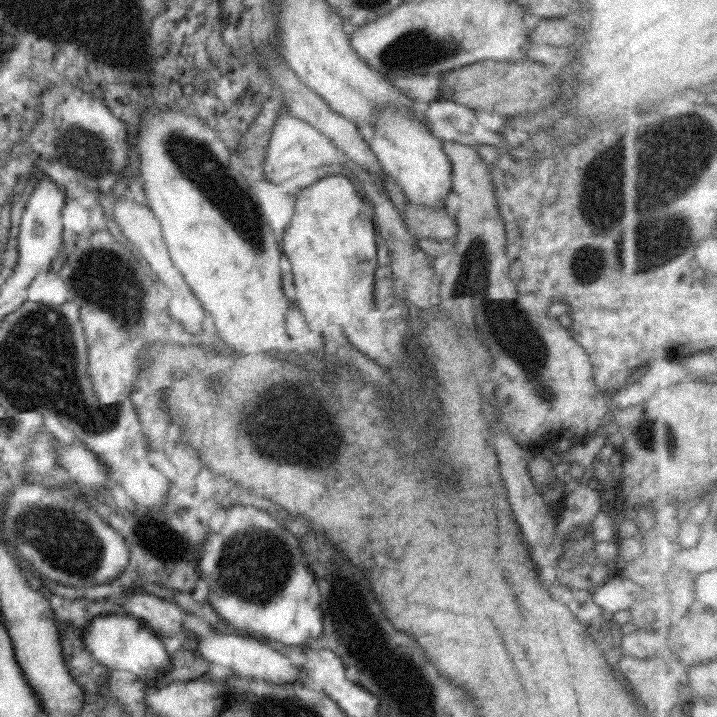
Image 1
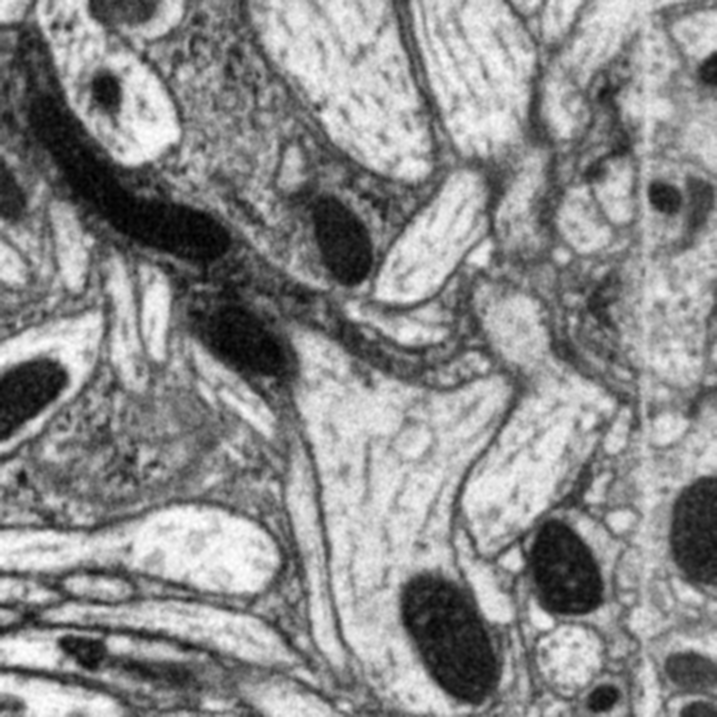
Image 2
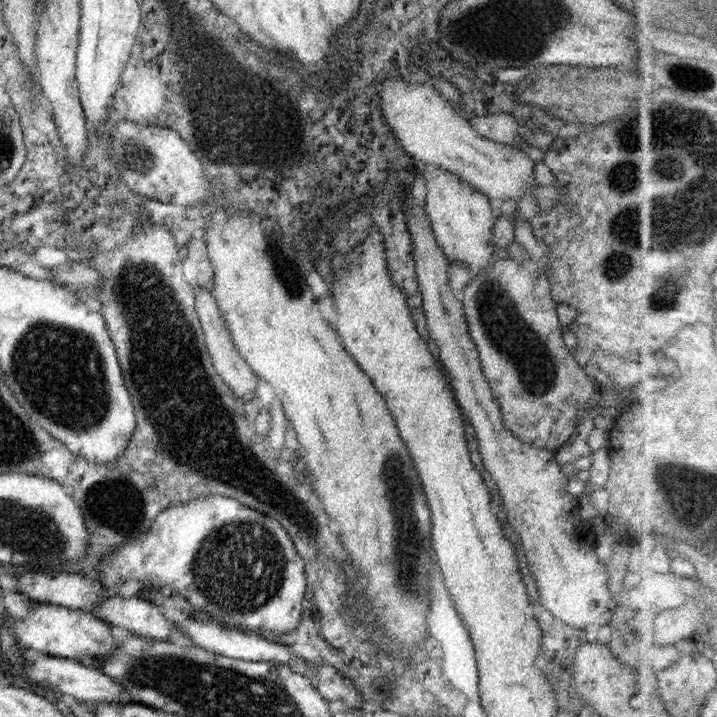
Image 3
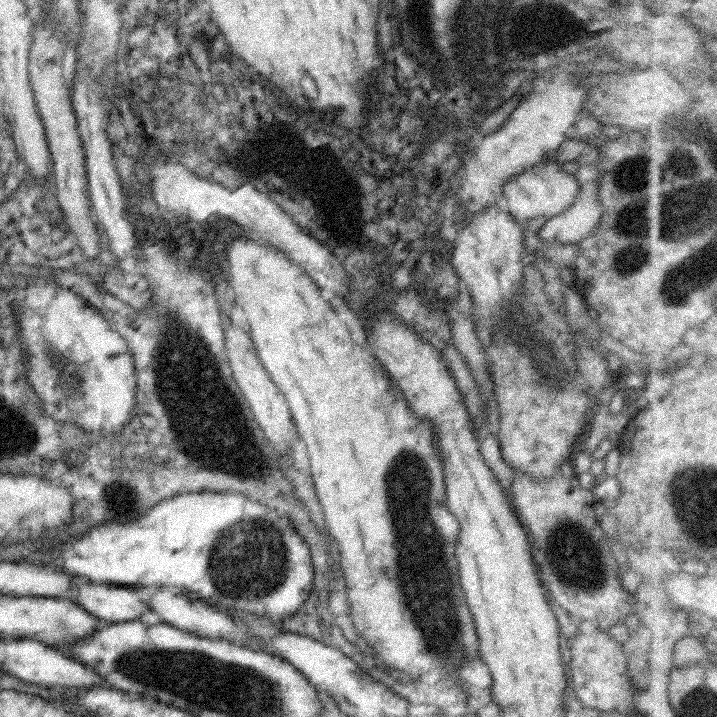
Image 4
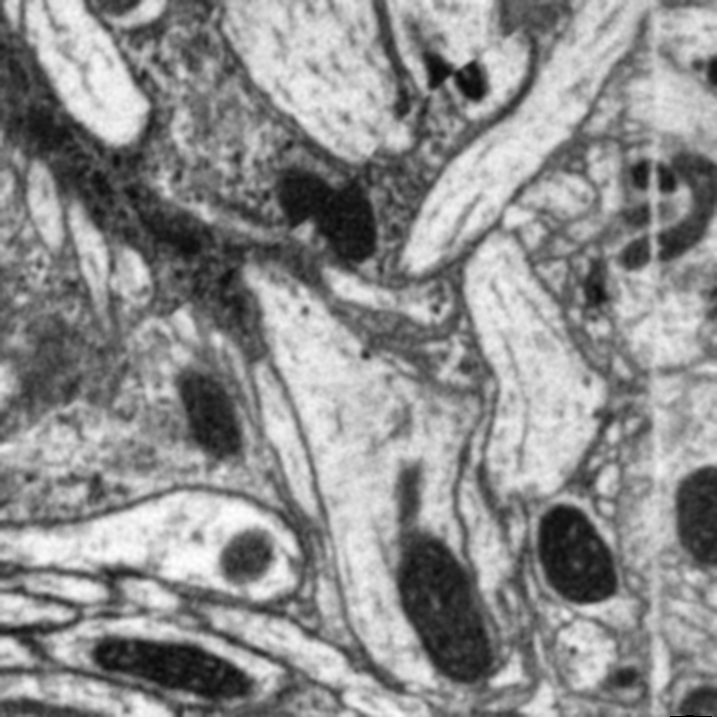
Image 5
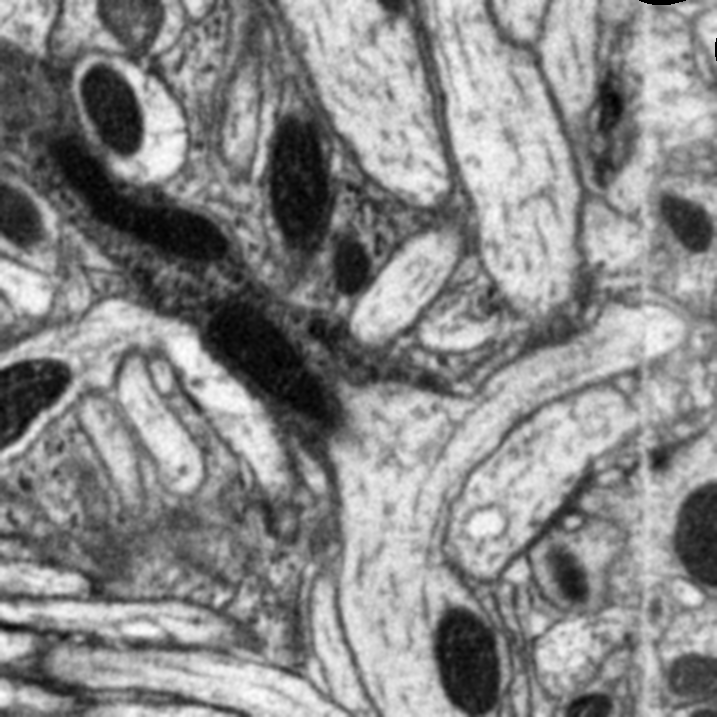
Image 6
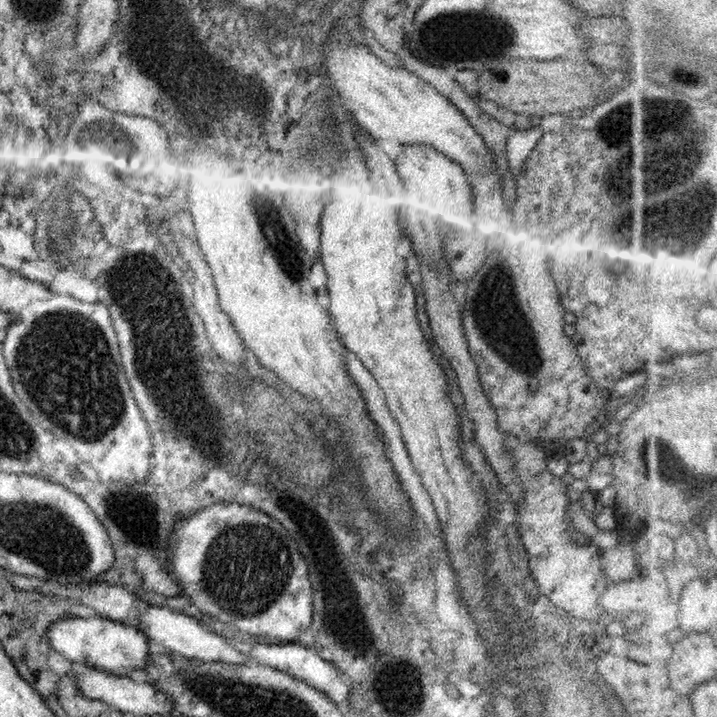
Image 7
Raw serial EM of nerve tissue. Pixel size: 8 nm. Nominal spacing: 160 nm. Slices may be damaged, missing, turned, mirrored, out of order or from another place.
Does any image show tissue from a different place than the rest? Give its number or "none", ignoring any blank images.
none

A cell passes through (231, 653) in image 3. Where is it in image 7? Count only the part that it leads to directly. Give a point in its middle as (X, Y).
(309, 664)

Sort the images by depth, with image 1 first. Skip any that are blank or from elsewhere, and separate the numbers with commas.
1, 7, 3, 4, 5, 2, 6

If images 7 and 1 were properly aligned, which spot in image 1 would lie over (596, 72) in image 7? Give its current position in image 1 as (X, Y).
(589, 76)

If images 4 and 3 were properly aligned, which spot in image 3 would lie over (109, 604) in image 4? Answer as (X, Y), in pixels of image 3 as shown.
(99, 608)

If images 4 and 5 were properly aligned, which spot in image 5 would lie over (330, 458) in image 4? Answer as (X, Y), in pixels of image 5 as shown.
(329, 454)

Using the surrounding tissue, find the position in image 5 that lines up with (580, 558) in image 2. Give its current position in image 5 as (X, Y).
(589, 550)

